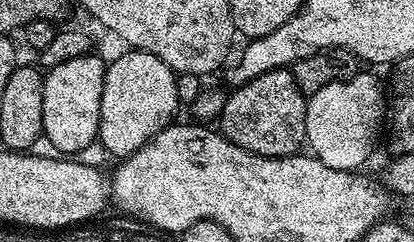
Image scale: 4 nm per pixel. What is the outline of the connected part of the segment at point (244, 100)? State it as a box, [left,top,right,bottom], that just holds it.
[221,67,307,157]

